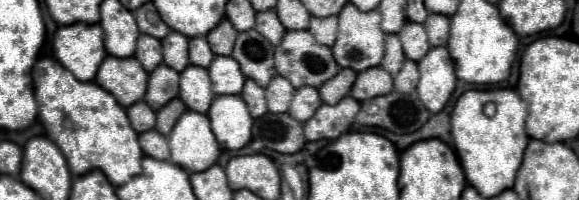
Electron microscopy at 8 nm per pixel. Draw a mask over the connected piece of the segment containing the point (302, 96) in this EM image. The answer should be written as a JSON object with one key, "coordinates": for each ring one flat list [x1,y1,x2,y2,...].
{"coordinates":[[297,89,293,95,293,103,289,109,289,115,301,123,305,123,309,117,313,117,313,113,321,107,321,97,317,93,317,89]]}

